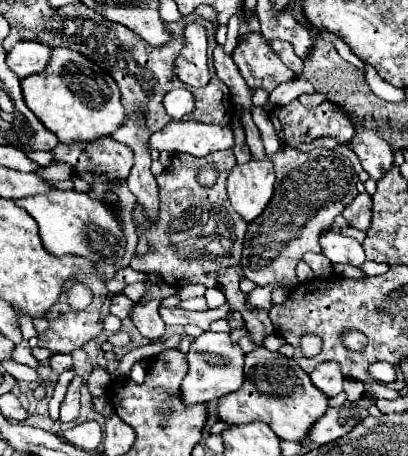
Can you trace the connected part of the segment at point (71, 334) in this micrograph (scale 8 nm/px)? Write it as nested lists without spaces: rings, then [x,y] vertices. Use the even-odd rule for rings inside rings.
[[[80,278],[84,284],[88,284],[90,288],[92,288],[92,292],[94,292],[94,298],[92,298],[92,302],[90,302],[90,306],[86,308],[86,310],[80,310],[80,312],[76,312],[76,310],[72,310],[70,306],[68,306],[68,302],[66,302],[66,292],[68,292],[68,286],[66,286],[66,290],[62,292],[62,296],[60,296],[60,300],[50,308],[50,312],[46,312],[46,320],[48,320],[48,330],[46,332],[42,332],[42,334],[38,334],[38,346],[40,348],[48,348],[50,352],[62,352],[62,354],[70,354],[72,350],[76,350],[76,348],[80,348],[82,344],[86,344],[88,340],[94,340],[96,336],[100,336],[102,334],[102,322],[104,322],[104,318],[110,314],[110,298],[112,298],[112,294],[108,292],[108,288],[106,288],[106,284],[100,280],[100,278]]]

